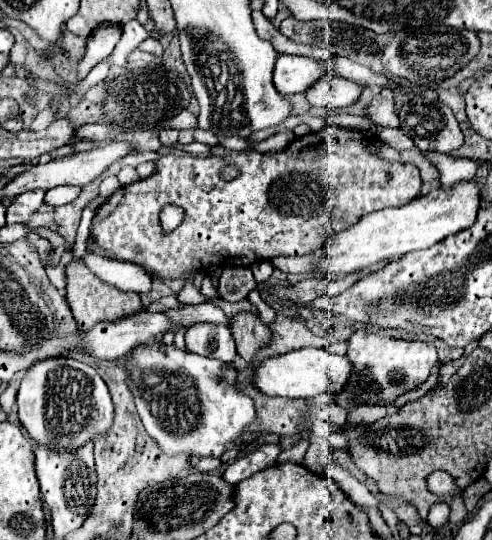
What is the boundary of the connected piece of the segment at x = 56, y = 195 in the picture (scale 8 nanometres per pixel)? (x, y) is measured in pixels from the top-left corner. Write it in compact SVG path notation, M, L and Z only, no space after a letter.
M57 186L57 188L51 188L45 194L45 204L49 204L49 206L67 204L67 202L75 200L79 196L79 192L81 192L79 186Z

